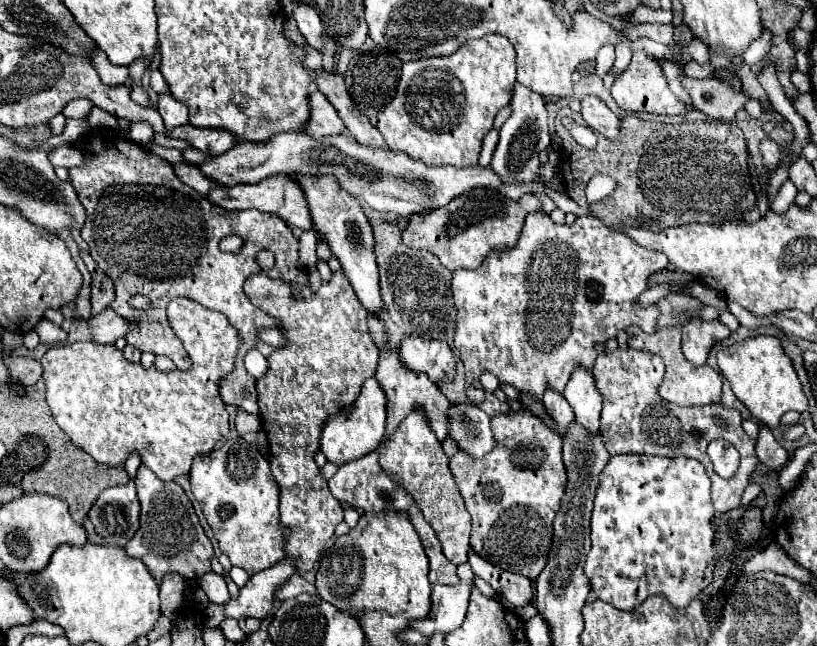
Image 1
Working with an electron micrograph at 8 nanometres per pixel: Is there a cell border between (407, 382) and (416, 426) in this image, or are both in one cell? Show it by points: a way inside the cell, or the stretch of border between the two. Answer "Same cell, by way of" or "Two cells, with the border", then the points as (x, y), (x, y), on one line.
Two cells, with the border (397, 429), (397, 426), (400, 426), (400, 423), (414, 409), (422, 407), (425, 411), (426, 419), (430, 422), (430, 429), (435, 434)

